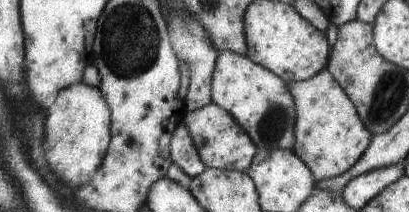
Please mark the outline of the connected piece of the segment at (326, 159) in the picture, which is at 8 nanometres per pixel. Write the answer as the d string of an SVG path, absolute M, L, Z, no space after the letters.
M322 69L318 75L306 81L286 85L296 103L292 153L296 153L306 163L316 181L338 177L348 171L372 141L372 133L364 127L354 103L340 89L328 69Z

